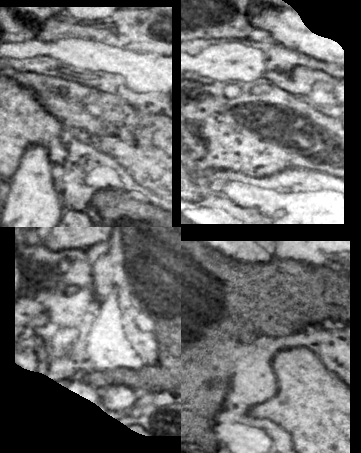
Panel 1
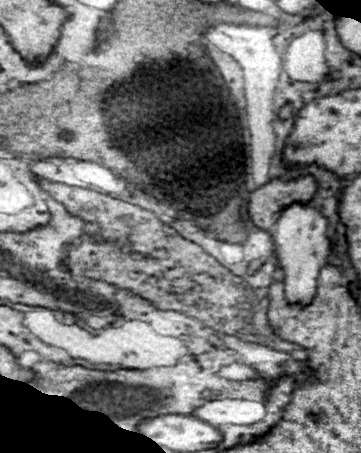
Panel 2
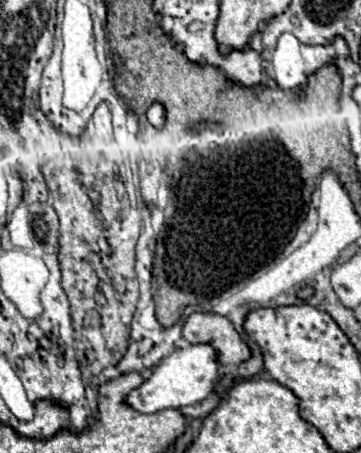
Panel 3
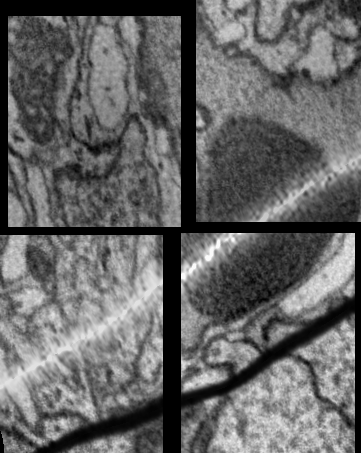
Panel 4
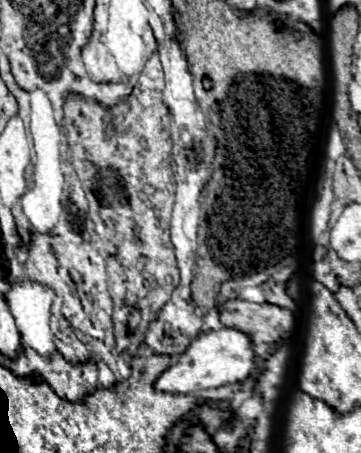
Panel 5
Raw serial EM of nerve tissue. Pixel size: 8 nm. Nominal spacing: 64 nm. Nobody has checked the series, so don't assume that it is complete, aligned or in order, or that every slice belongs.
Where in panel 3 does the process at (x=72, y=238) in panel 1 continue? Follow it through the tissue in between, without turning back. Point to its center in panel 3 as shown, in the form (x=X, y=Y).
(x=201, y=328)

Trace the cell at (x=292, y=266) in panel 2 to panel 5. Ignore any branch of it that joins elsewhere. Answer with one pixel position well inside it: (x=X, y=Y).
(x=221, y=358)

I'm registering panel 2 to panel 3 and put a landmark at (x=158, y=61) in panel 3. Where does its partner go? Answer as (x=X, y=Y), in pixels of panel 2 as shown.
(x=17, y=103)

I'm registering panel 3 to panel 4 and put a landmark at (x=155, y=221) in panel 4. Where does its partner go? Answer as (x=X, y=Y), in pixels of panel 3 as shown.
(x=133, y=188)

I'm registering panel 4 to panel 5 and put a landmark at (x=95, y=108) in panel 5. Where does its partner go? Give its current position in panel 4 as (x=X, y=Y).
(x=81, y=160)

